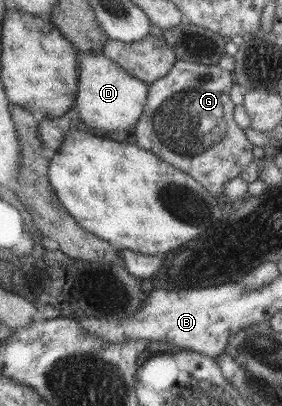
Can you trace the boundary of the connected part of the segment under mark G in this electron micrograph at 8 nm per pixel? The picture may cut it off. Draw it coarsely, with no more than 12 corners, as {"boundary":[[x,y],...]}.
{"boundary":[[175,60],[135,144],[214,197],[255,162],[231,73]]}

